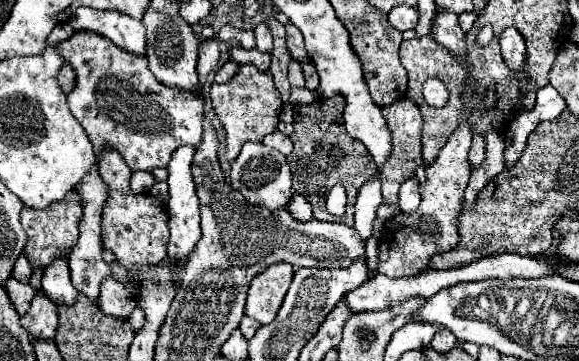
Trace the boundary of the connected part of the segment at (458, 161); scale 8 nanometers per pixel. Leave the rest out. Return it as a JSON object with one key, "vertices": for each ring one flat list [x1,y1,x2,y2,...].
{"vertices":[[461,123,441,149,437,161,425,169,427,181,421,185,421,205,413,213,395,215,383,227,379,239,377,273,387,277,409,277,425,271,437,253,445,253,459,243,457,217,463,209,463,195,471,177,471,163,467,159,471,147,471,129]]}

